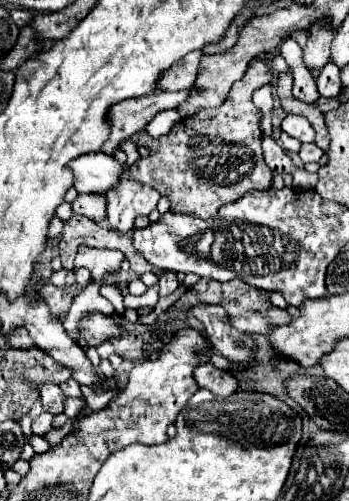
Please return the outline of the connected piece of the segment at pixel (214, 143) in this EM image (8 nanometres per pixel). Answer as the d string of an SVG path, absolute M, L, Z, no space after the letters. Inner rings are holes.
M252 61L246 75L236 81L226 97L226 101L218 109L202 109L194 117L184 117L180 123L176 123L168 135L164 137L150 137L148 133L140 131L130 137L136 145L142 145L150 151L148 157L140 157L136 163L128 167L128 177L132 181L140 181L144 185L154 187L158 193L166 195L170 199L170 211L172 213L182 213L182 215L192 215L200 219L210 219L218 215L218 209L226 203L234 203L240 197L244 197L248 191L268 191L272 187L274 173L272 169L264 163L260 141L262 141L262 131L260 131L260 121L262 121L262 111L256 109L252 103L252 93L266 83L272 81L270 67L262 61Z

